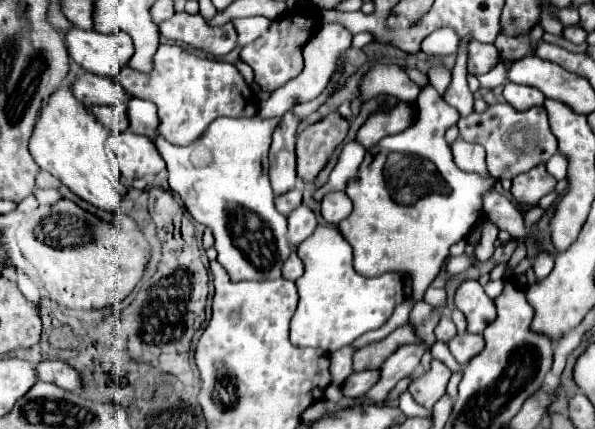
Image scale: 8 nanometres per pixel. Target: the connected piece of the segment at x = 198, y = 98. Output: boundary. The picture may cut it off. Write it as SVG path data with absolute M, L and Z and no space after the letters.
M162 44L154 56L154 72L142 74L128 66L122 68L118 74L120 84L126 92L132 96L138 96L142 100L150 100L158 108L160 116L160 132L162 136L178 146L192 144L198 140L204 130L210 126L210 122L218 116L252 116L252 112L258 110L256 96L250 90L250 102L248 102L248 84L240 76L240 72L222 60L210 60L200 58L196 54L190 54L184 46L178 44Z

